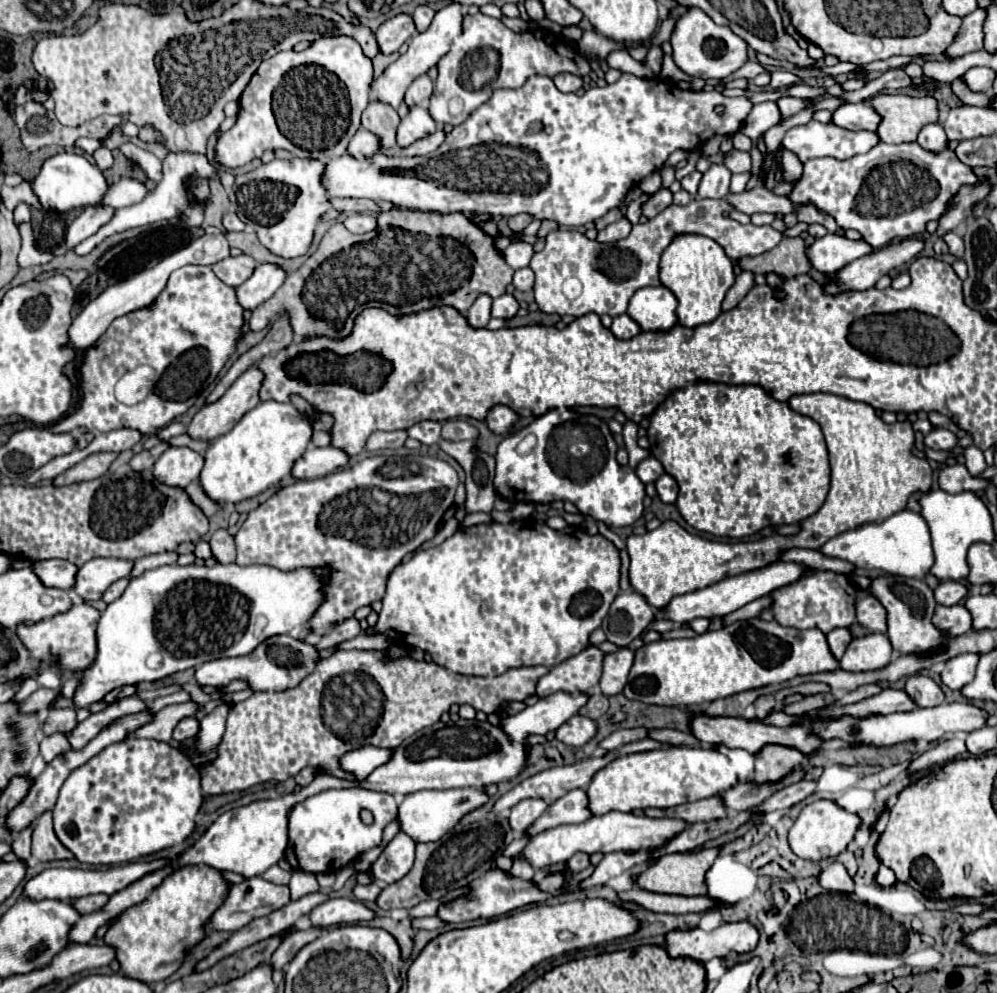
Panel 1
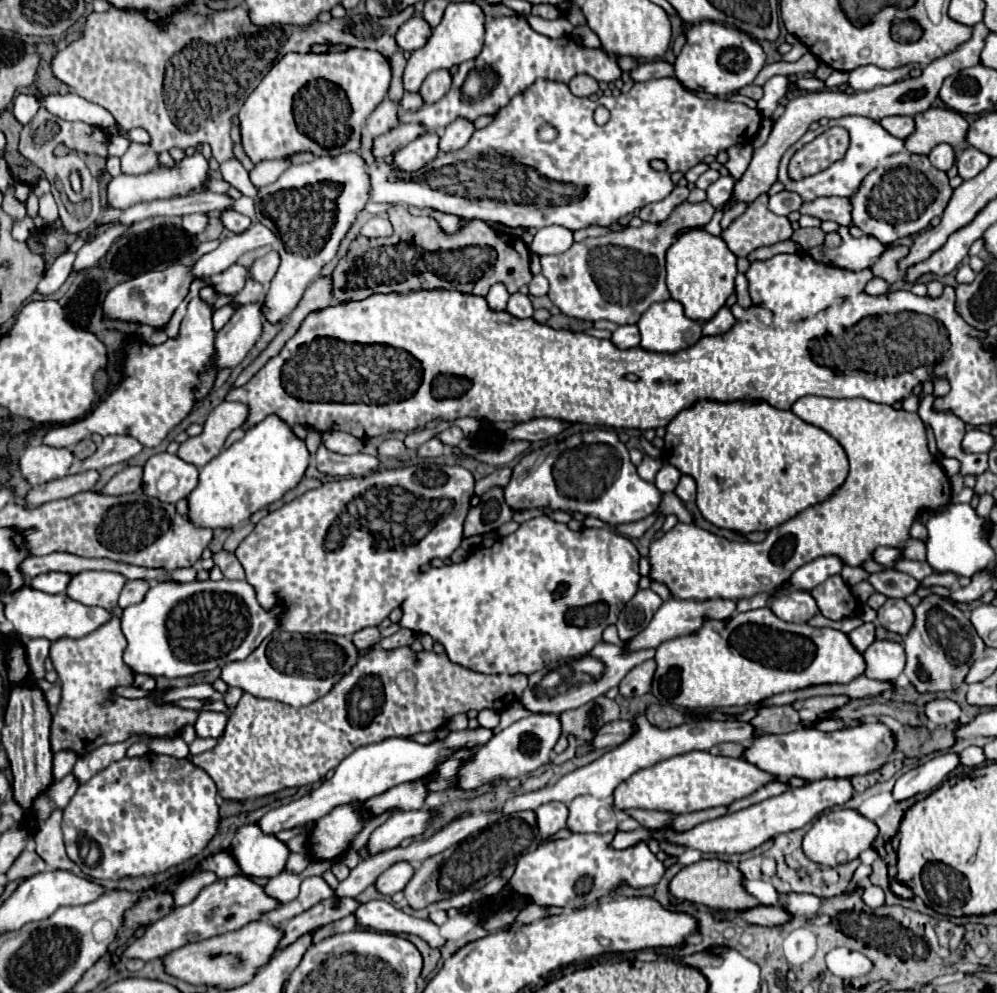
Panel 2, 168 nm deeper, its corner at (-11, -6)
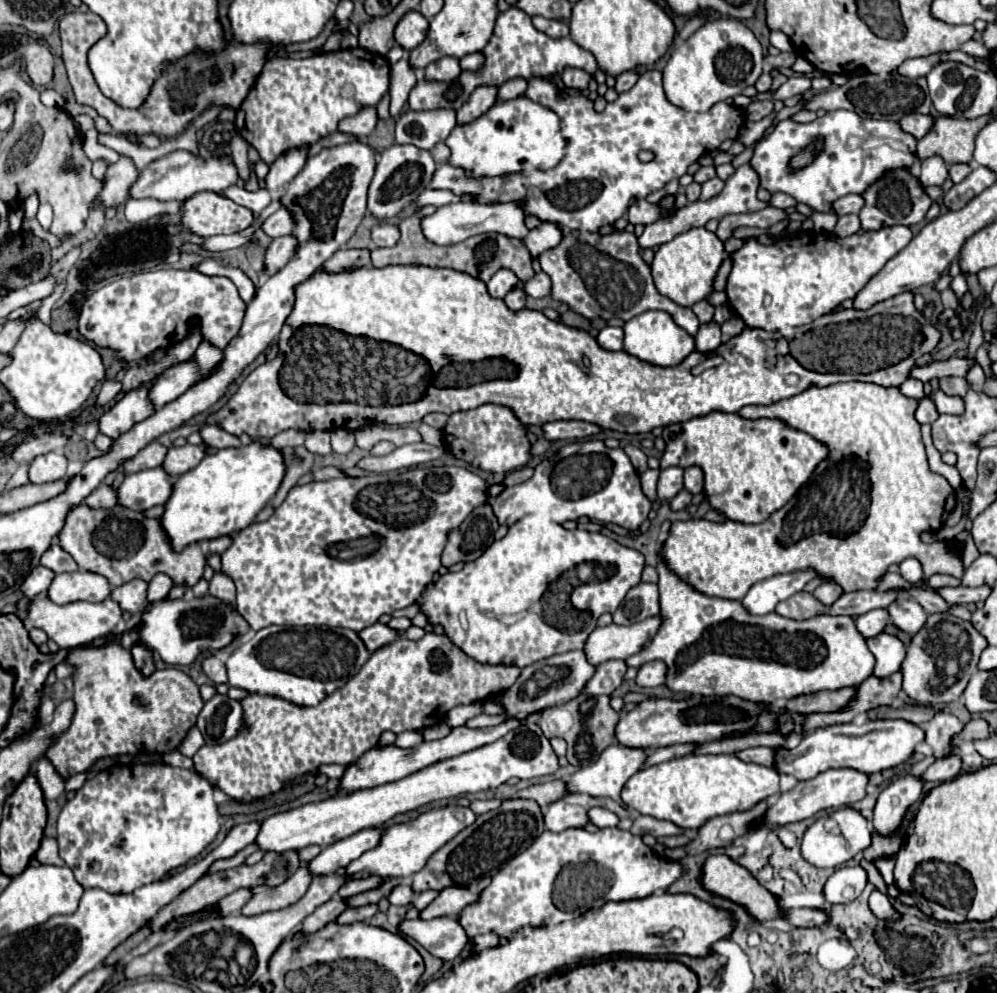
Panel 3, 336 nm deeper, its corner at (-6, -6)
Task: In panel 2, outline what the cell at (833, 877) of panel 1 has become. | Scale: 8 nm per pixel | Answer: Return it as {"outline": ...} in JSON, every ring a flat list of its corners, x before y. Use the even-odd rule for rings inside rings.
{"outline":[[868,885,862,899,868,907,882,907,884,905,884,891,876,885]]}

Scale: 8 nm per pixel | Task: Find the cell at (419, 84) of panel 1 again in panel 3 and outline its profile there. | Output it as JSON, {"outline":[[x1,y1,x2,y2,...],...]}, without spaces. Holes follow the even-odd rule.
{"outline":[[443,57,425,69,425,81,453,81,459,73,459,59]]}

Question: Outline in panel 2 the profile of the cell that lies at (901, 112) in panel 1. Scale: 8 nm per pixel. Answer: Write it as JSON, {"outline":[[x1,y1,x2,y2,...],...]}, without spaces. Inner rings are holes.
{"outline":[[932,107,932,109,916,115,914,121,916,121,916,131,906,139,906,149,908,149,910,153,928,155,928,153,930,153,936,145,940,145,940,143,952,145,952,149,954,149,956,153,960,153,960,151,966,147,964,137,966,137,966,133,968,133,968,125,970,125,970,123,968,123,960,113,950,111,950,109,946,109,946,107]]}

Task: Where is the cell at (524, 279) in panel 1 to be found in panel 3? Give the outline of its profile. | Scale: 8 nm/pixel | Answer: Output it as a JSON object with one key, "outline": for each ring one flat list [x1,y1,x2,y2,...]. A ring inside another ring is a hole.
{"outline":[[537,273,535,277,531,277,531,279,525,283,523,291,525,291,529,297,545,297,545,295,549,295,549,291,551,291,551,279,549,279,545,273]]}

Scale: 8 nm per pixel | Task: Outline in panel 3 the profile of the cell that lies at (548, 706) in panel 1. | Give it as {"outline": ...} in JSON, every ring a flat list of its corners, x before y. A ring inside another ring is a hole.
{"outline":[[525,723,509,731,495,743,483,745,479,749,473,749,471,753,463,753,447,761,439,761,395,783,379,785,375,789,363,789,363,793,351,793,351,797,329,797,319,803,307,803,285,813,277,813,263,821,257,845,263,851,277,851,277,853,289,849,301,849,307,845,319,845,325,849,335,841,341,841,361,829,379,827,389,819,393,819,395,815,415,811,427,803,495,789,511,777,531,779,551,775,557,771,557,767,559,767,557,755,551,749,551,743,543,735,541,727,537,723]]}

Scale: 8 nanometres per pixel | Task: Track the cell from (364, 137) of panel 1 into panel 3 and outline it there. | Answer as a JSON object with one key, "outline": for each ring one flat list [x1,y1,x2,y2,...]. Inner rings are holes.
{"outline":[[435,109,427,113,405,111,397,119,397,143,411,143,421,149,431,149,435,143,445,141,455,127,455,111]]}

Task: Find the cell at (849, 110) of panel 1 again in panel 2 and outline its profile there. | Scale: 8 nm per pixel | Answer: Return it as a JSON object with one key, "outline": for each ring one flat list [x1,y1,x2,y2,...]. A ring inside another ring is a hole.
{"outline":[[884,117,880,123,888,133,892,133,894,137,900,137,900,139,906,139,914,133,912,117]]}

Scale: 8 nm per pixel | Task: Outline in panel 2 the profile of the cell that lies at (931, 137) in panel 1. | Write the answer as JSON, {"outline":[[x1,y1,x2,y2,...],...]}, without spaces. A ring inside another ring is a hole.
{"outline":[[940,143,938,147,932,149,932,153,928,155,928,159,930,159,930,163,932,163,936,169,948,171,948,169,954,165,954,151,952,151,950,145]]}

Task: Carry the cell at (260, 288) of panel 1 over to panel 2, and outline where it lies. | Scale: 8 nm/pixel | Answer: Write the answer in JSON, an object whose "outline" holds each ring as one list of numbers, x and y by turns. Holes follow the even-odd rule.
{"outline":[[262,303,242,305,230,317,230,321,216,333,216,357,212,357,216,373,226,367,236,367,246,357,262,333,262,321]]}

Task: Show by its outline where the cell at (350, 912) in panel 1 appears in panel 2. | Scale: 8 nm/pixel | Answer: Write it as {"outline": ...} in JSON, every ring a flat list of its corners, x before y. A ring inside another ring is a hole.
{"outline":[[370,901,362,903,356,911,358,923,374,929,374,931,384,931,384,933,406,933,406,935,418,935,422,937,430,947,442,949,446,939,440,937,438,925,432,923,430,919,416,919,400,909,396,909,392,903,386,901]]}

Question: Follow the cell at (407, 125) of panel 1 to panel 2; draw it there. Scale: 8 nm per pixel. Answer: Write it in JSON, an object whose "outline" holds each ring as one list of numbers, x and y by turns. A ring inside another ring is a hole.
{"outline":[[424,133,422,137,414,139,412,143,408,143,406,147,398,149,394,153,394,165,400,171,416,171,422,169,424,165,428,165,428,161,434,161,438,155,438,135,434,133]]}

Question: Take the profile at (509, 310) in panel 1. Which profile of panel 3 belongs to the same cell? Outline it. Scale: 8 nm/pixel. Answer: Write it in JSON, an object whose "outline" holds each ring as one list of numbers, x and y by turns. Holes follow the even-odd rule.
{"outline":[[515,287,515,289,511,289,511,293,507,293,507,297,503,301,511,311,519,311,525,307,525,293,523,293,523,289]]}

